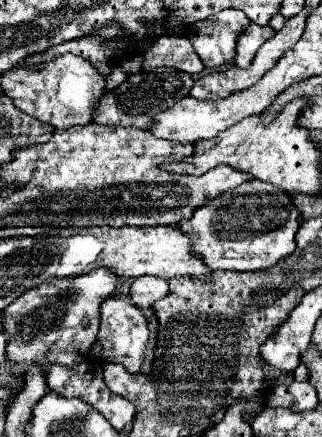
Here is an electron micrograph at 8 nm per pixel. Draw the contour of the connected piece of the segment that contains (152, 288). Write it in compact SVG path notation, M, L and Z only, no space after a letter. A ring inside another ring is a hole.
M139 277L131 285L131 299L137 307L151 307L151 303L167 295L169 285L161 277Z

